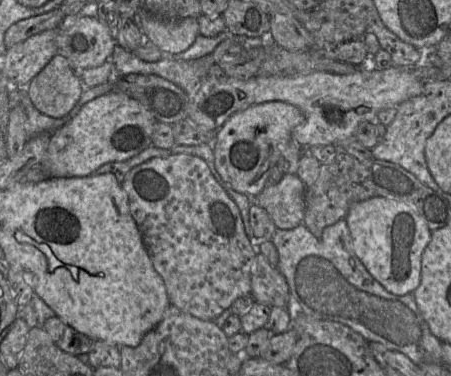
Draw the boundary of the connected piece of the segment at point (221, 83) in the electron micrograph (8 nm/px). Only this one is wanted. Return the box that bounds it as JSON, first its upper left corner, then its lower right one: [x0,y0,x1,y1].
[188,66,424,146]

